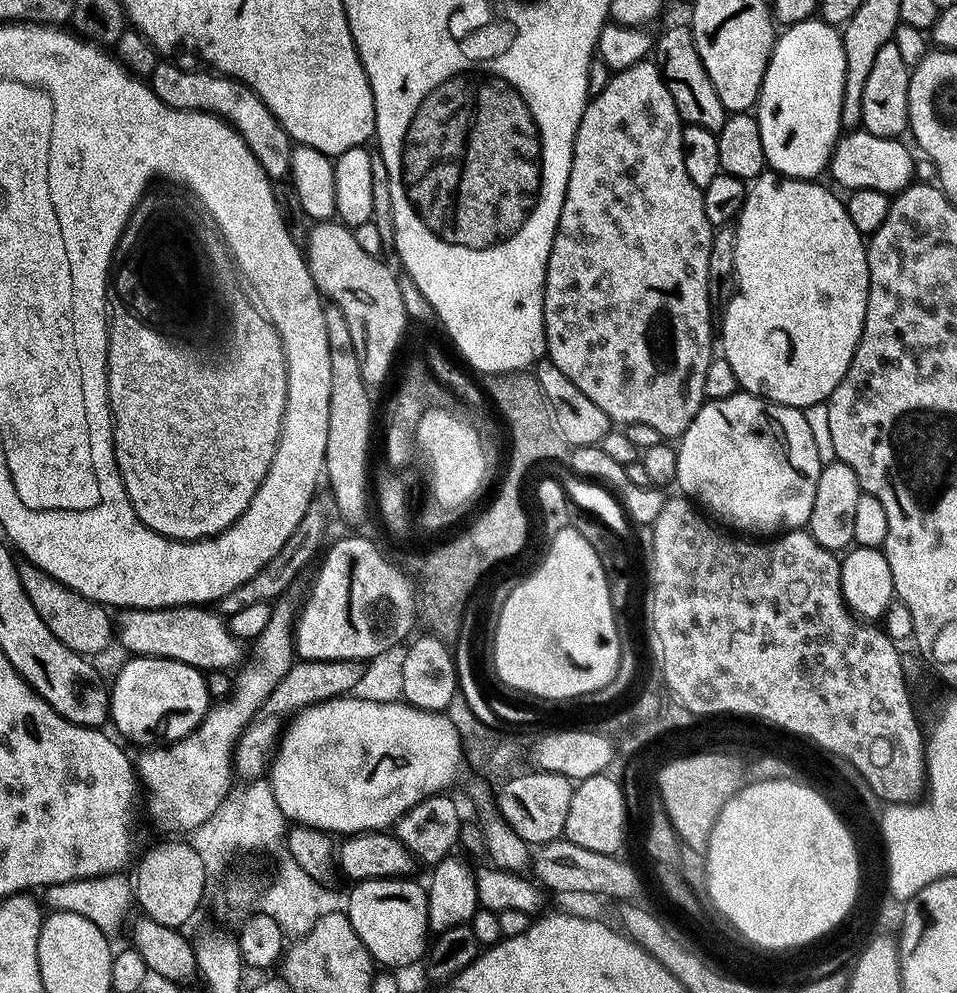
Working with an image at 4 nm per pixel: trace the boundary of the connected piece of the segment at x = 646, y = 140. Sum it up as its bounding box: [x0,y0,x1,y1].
[544,59,714,438]

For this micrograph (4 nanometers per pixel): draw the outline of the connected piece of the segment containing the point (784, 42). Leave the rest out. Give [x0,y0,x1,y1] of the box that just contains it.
[754,18,846,180]

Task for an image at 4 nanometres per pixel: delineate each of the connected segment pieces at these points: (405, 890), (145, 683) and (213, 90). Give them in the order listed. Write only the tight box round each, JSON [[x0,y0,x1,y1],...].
[[346,878,430,970],[128,656,210,741],[150,63,294,182]]

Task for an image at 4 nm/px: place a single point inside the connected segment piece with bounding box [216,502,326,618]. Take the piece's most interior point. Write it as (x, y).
(276, 578)

